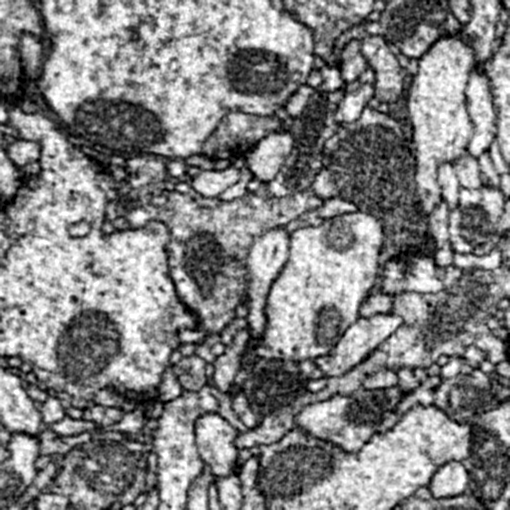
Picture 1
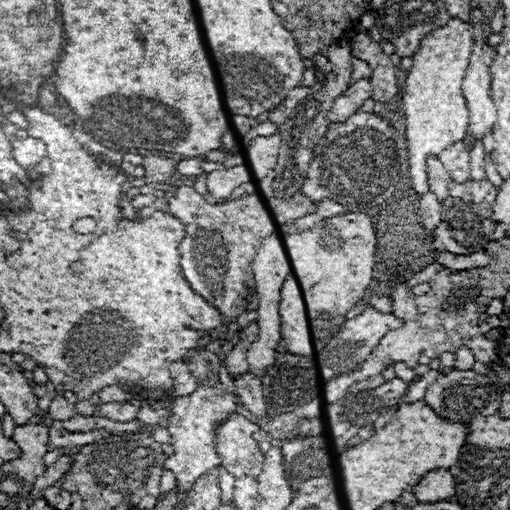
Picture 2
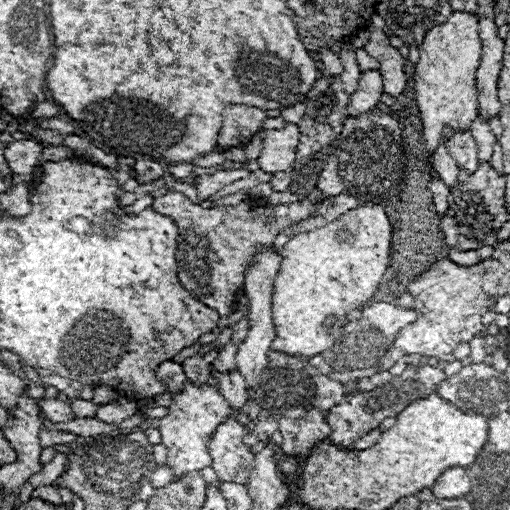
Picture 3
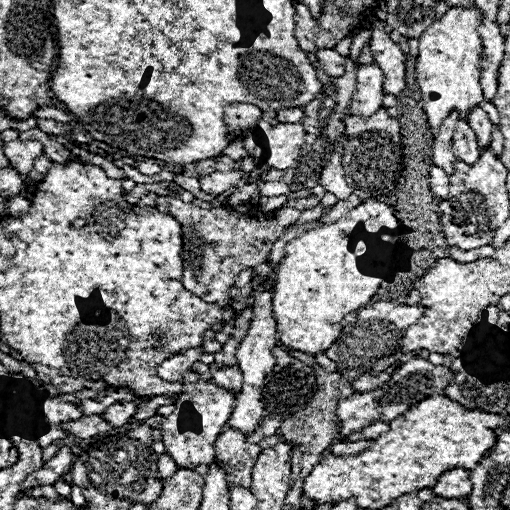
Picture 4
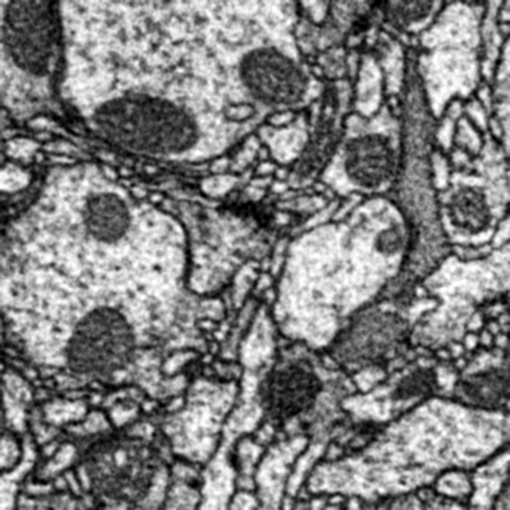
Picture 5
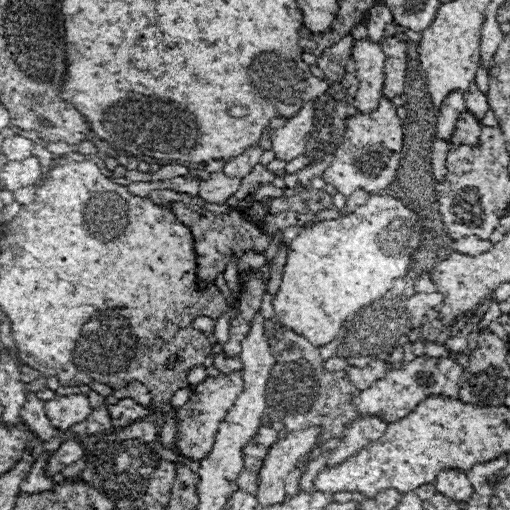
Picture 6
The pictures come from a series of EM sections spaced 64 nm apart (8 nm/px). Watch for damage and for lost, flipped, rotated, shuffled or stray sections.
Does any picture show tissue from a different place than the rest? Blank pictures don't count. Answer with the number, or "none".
none

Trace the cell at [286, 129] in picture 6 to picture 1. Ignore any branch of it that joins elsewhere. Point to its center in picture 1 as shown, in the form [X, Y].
[266, 161]

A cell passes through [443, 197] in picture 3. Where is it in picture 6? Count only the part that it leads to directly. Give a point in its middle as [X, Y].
[439, 150]

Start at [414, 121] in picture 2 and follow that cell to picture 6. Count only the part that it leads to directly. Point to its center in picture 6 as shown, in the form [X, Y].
[450, 49]

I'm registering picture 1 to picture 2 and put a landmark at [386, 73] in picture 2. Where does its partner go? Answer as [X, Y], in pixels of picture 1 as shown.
[394, 71]

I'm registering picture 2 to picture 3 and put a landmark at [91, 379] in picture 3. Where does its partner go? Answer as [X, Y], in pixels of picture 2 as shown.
[99, 377]

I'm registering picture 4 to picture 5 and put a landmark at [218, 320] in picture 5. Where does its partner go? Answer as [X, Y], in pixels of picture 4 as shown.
[218, 320]

